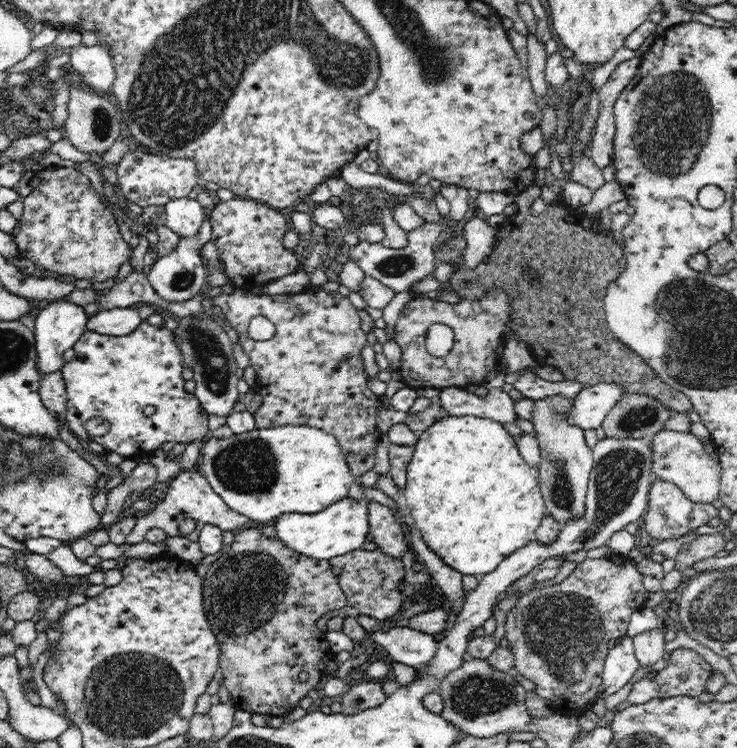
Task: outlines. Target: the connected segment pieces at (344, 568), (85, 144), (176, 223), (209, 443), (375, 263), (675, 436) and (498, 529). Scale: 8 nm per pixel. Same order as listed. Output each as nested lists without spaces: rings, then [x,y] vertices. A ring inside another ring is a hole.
[[[356,549],[342,556],[336,556],[330,561],[334,575],[344,591],[347,604],[354,606],[359,614],[372,616],[382,622],[400,612],[403,606],[407,607],[409,598],[402,593],[402,584],[405,580],[405,566],[403,560],[383,554],[376,549],[368,552],[365,549]]]
[[[74,86],[70,89],[68,101],[68,117],[64,123],[65,136],[78,150],[84,153],[97,152],[103,155],[116,142],[116,138],[120,136],[121,115],[116,105],[112,105],[112,101],[107,95],[98,91],[86,90],[84,86]]]
[[[188,196],[170,200],[164,208],[164,225],[181,238],[194,238],[208,218],[206,209]]]
[[[279,426],[233,434],[230,438],[206,440],[201,449],[200,466],[211,488],[224,503],[249,520],[268,524],[289,512],[314,514],[348,497],[356,477],[350,473],[338,440],[329,433],[308,426]]]
[[[424,222],[415,231],[407,232],[408,246],[406,248],[386,248],[382,246],[382,243],[370,244],[367,241],[362,241],[349,248],[349,256],[363,270],[365,276],[382,282],[396,293],[411,292],[410,286],[414,282],[420,282],[426,276],[435,274],[437,264],[432,248],[436,244],[432,246],[432,242],[441,238],[442,233],[440,232],[442,232],[442,226],[438,226],[434,222]]]
[[[662,430],[650,438],[653,451],[654,478],[674,483],[688,500],[694,503],[711,504],[719,499],[721,472],[719,462],[712,460],[704,450],[703,443],[692,433]]]
[[[448,415],[419,434],[412,461],[408,464],[403,492],[414,525],[430,550],[436,552],[453,570],[463,575],[478,576],[493,572],[502,560],[537,540],[536,531],[546,512],[539,490],[538,472],[524,461],[515,438],[500,422],[477,416]]]

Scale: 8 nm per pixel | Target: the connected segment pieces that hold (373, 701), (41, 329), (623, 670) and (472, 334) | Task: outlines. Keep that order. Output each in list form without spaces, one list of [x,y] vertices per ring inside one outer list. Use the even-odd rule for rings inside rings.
[[[361,680],[338,700],[342,704],[340,713],[351,715],[364,709],[379,706],[387,700],[387,694],[384,693],[382,681]]]
[[[63,300],[50,301],[49,304],[40,309],[34,318],[35,347],[37,350],[37,369],[43,377],[45,373],[61,370],[65,363],[62,355],[68,348],[73,348],[76,341],[87,331],[85,327],[89,315],[84,311],[84,307],[73,302]]]
[[[624,635],[620,642],[609,650],[602,671],[602,684],[597,688],[598,697],[606,699],[620,690],[638,670],[639,660],[636,658],[633,638]]]
[[[492,288],[476,300],[461,297],[461,302],[456,304],[437,302],[428,297],[413,297],[412,302],[400,312],[393,335],[402,351],[398,369],[403,382],[415,391],[418,388],[441,390],[483,384],[486,376],[498,369],[503,360],[512,309],[509,294],[501,288]],[[436,323],[449,326],[455,338],[451,352],[441,357],[430,354],[426,348],[428,329]]]

